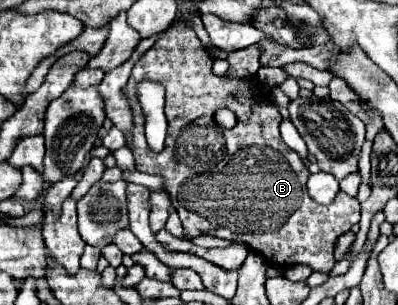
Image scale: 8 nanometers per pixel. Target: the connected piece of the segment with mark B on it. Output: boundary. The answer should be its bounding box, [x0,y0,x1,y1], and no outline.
[125,23,359,273]

